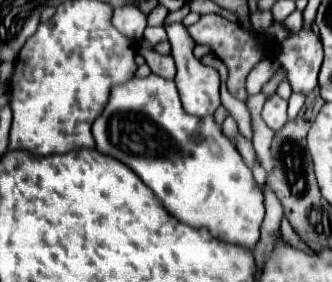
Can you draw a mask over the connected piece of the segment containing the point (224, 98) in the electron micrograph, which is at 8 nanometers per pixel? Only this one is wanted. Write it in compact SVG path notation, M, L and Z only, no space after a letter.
M221 85L221 105L231 113L231 117L237 121L239 125L239 133L249 137L251 139L251 117L249 117L249 111L245 107L243 101L235 99L233 95L229 95L227 87Z

